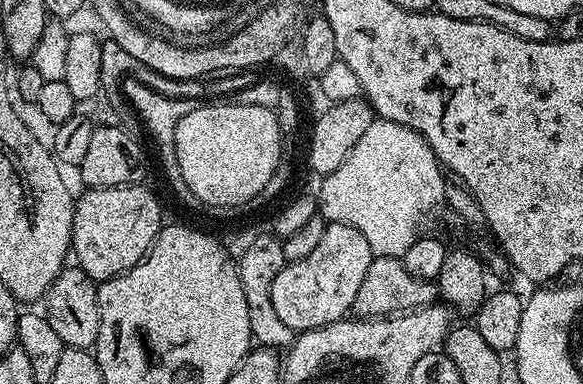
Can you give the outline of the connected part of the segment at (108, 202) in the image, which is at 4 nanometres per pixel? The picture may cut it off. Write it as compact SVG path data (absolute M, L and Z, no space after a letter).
M136 183L104 189L88 188L83 191L87 193L78 194L71 232L73 261L95 282L108 281L127 273L146 257L147 250L159 236L159 230L165 224L163 209L145 186Z

